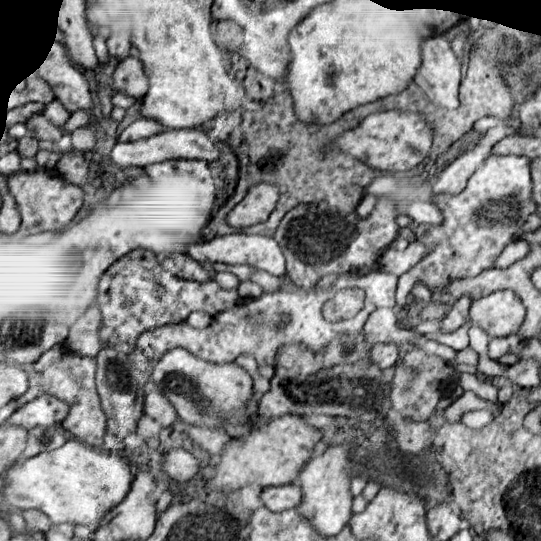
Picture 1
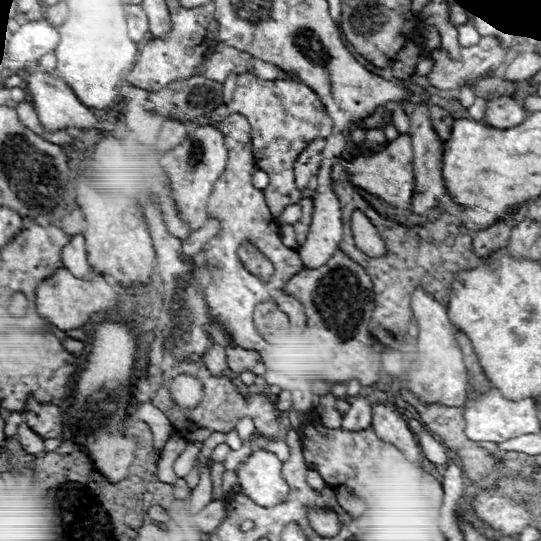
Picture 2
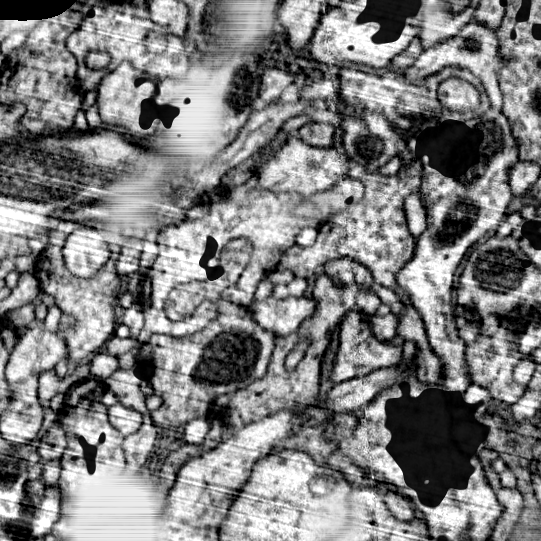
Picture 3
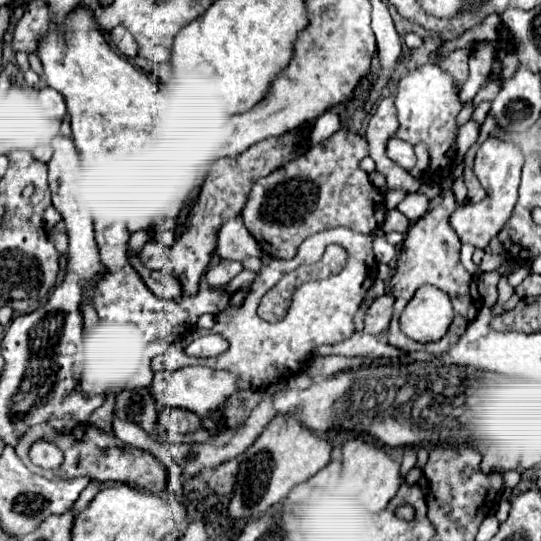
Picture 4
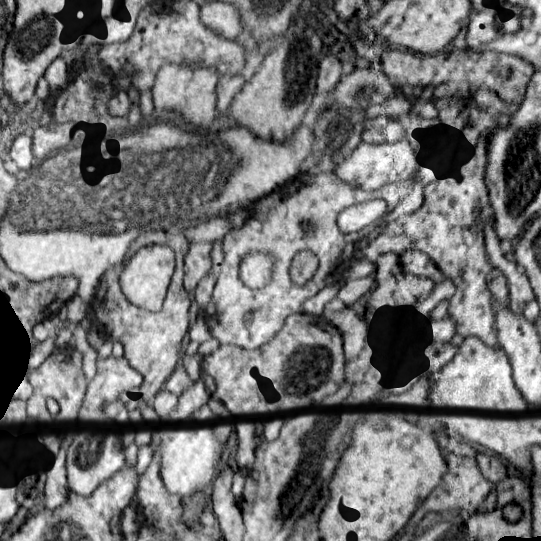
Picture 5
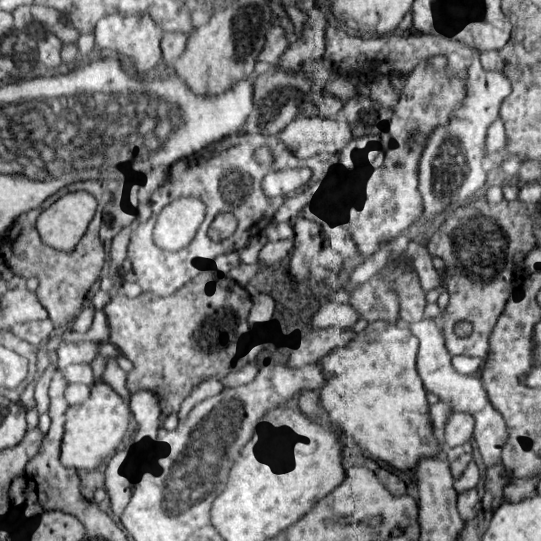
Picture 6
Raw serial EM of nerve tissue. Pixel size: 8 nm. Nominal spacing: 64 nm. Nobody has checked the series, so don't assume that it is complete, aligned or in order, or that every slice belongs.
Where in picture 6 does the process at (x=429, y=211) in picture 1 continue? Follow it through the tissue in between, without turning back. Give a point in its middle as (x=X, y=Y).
(x=83, y=374)

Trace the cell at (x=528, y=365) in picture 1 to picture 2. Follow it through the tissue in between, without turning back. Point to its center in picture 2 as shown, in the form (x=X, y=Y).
(x=202, y=495)

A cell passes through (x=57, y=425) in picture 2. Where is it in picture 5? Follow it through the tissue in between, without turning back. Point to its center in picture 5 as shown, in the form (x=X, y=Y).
(x=50, y=138)

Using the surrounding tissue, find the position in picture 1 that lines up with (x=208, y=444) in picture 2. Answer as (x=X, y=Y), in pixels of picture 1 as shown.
(x=463, y=366)

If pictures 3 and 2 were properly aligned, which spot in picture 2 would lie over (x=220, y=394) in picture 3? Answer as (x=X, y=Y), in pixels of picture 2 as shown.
(x=372, y=323)

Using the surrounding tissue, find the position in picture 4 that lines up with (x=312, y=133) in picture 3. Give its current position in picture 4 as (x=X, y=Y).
(x=193, y=423)

